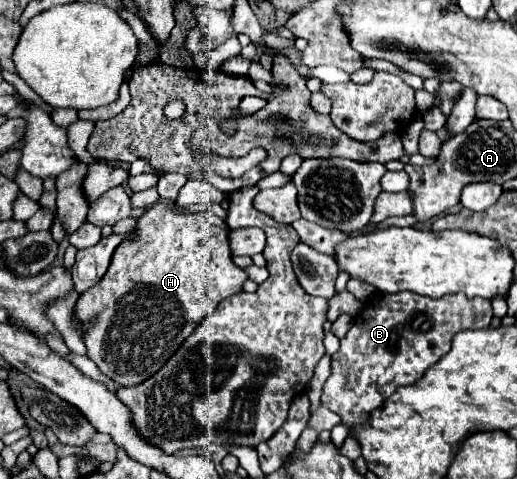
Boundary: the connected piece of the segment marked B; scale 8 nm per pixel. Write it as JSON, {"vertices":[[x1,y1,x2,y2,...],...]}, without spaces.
{"vertices":[[385,293,369,299,349,333,341,339,341,349,333,353,333,373,327,379,321,403,341,415,347,427,365,423,367,415,381,407,401,385,411,385,451,349,451,339,463,329,485,329,493,319,487,299,465,299,465,295,445,295,439,299,417,293]]}

